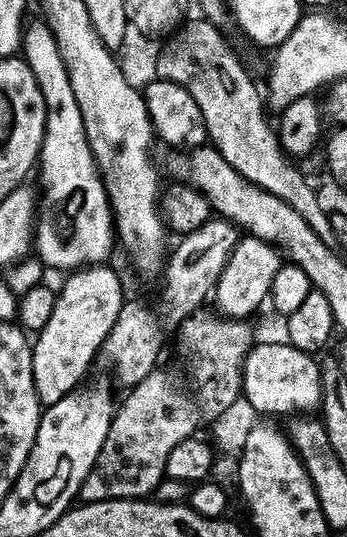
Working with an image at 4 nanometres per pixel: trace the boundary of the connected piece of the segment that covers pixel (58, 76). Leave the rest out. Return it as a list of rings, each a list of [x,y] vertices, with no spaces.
[[[36,20],[23,31],[21,54],[33,72],[45,100],[43,146],[39,149],[37,174],[41,193],[37,198],[37,213],[33,231],[33,250],[44,267],[62,272],[74,272],[88,264],[108,261],[113,246],[113,215],[107,201],[107,190],[95,157],[91,155],[81,108],[73,96],[73,84],[65,72],[61,52],[53,40],[47,23]]]

